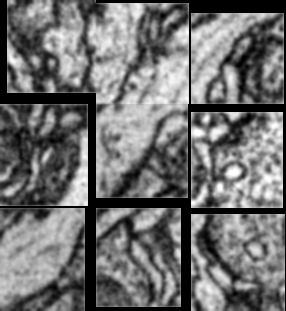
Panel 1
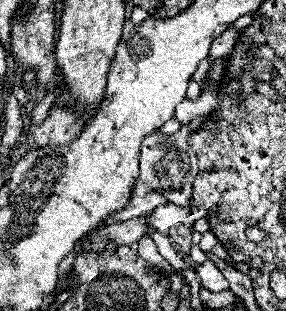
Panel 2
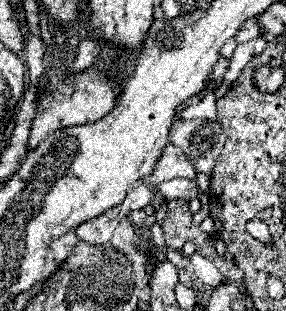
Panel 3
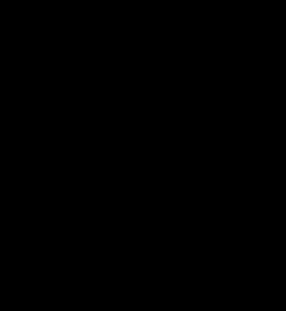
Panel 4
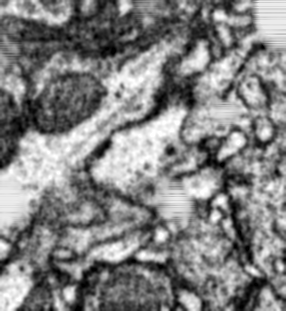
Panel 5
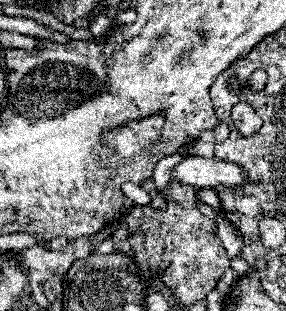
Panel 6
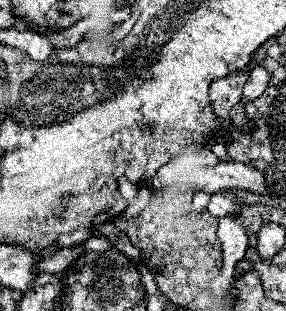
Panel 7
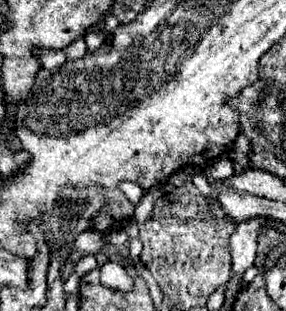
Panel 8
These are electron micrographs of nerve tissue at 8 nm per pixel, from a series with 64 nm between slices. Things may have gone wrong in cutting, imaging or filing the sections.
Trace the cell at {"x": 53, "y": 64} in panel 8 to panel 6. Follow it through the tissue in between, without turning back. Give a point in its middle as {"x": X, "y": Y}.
{"x": 2, "y": 39}

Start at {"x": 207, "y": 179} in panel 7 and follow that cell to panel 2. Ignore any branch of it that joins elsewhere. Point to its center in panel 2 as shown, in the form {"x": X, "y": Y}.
{"x": 144, "y": 201}

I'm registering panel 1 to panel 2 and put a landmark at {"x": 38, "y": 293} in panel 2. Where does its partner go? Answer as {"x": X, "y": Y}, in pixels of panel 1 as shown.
{"x": 40, "y": 285}

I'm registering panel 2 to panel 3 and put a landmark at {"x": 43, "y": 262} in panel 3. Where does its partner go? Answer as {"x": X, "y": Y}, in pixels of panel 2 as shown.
{"x": 42, "y": 284}

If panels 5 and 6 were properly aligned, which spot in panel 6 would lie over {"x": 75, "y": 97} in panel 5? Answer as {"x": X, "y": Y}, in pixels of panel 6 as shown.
{"x": 58, "y": 84}

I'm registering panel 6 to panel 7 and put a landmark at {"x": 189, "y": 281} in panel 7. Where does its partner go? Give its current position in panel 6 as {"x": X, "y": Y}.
{"x": 193, "y": 280}

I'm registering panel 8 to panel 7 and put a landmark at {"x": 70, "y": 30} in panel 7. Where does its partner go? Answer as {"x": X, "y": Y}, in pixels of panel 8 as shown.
{"x": 76, "y": 35}

